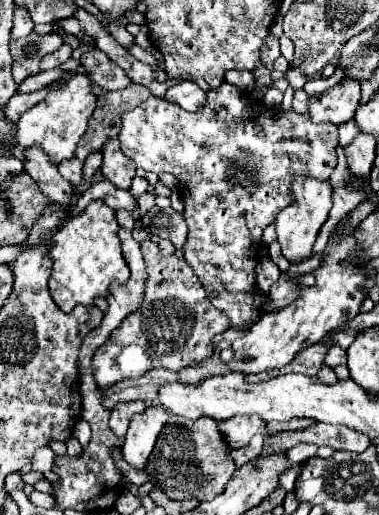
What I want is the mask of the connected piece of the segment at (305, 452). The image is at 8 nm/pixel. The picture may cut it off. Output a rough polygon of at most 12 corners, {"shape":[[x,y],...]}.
{"shape":[[299,443],[289,449],[291,463],[299,465],[317,455],[317,445]]}

